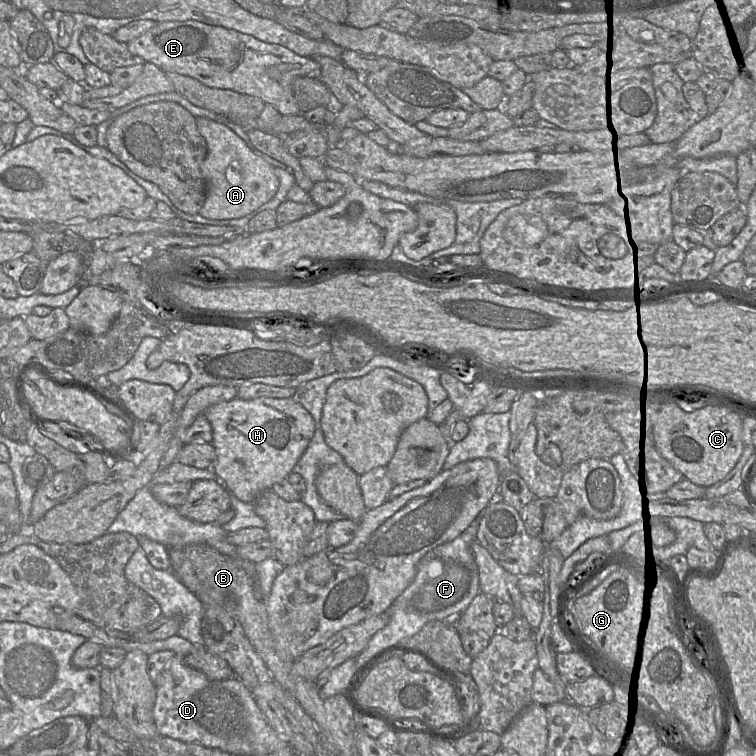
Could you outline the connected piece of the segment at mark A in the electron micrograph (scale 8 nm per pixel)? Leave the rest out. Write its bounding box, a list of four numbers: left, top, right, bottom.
[196,117,279,220]

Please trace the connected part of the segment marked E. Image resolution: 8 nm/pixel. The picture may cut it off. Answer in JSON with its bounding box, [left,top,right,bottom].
[127,20,321,115]

